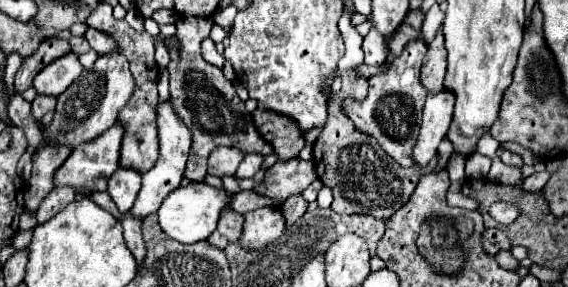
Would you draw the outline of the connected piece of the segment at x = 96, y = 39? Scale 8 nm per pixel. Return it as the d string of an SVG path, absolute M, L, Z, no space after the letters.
M86 29L84 33L84 39L88 41L88 45L98 53L98 55L104 55L104 53L114 53L116 51L116 43L114 39L110 39L106 33L102 31L96 31L96 29Z

